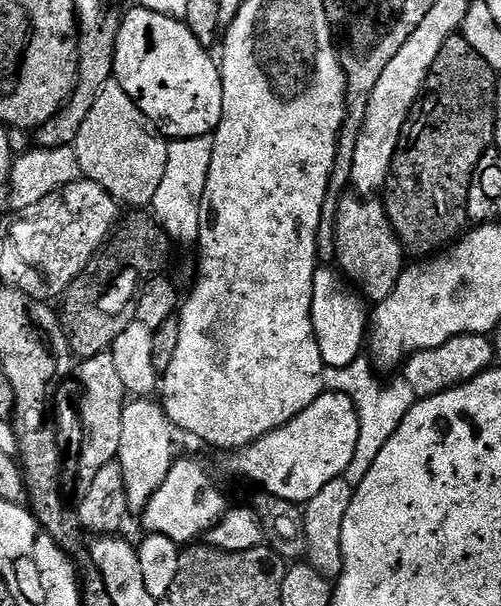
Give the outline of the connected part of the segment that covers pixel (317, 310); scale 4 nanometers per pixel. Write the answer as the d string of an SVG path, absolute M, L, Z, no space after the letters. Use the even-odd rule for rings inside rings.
M319 266L315 269L311 317L313 318L315 337L321 346L321 358L324 365L329 368L344 368L352 364L364 351L365 337L369 332L369 312L368 309L363 309L363 304L365 305L364 297L348 283L342 272L336 270L334 267L331 268Z

